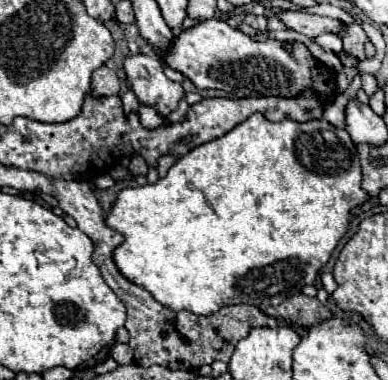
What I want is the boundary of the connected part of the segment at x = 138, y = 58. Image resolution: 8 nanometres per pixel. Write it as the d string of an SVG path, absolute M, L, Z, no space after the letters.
M130 55L124 61L124 71L128 85L140 103L154 107L162 117L168 117L172 111L176 111L178 101L184 95L182 85L164 75L158 59L148 55Z

